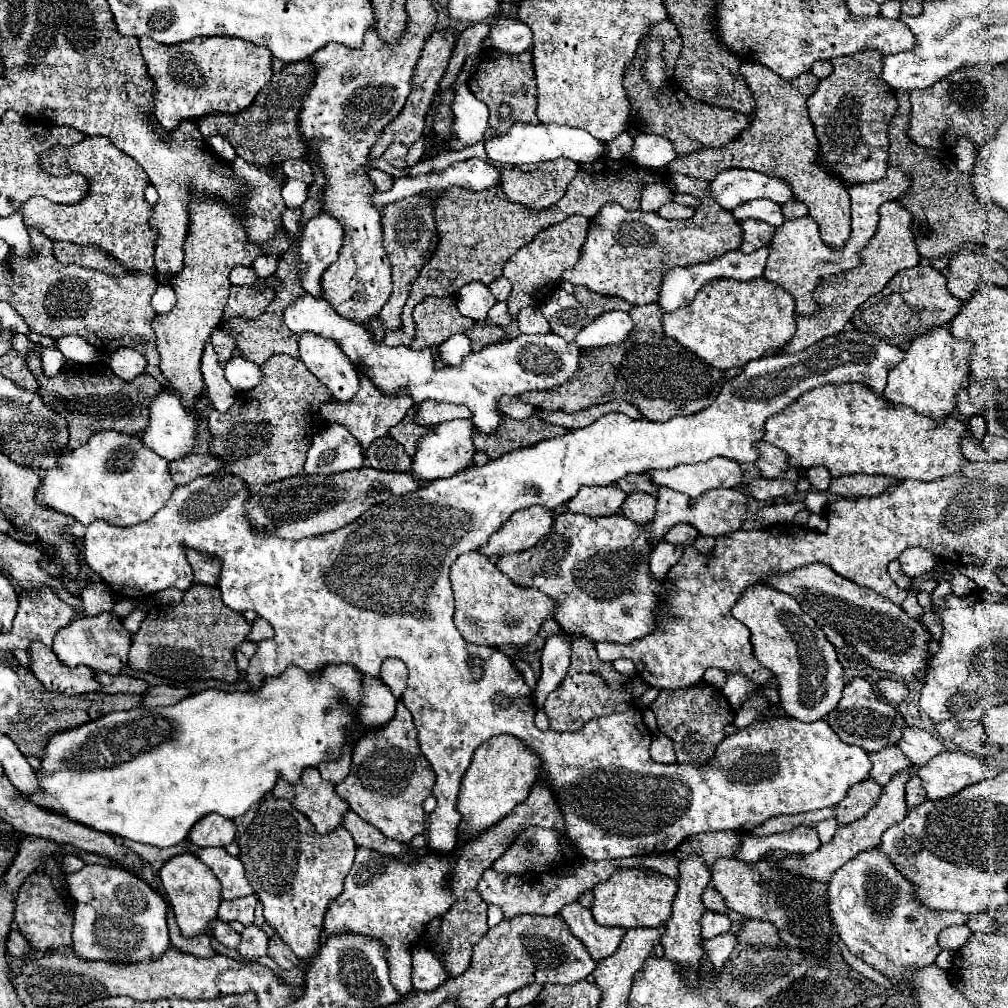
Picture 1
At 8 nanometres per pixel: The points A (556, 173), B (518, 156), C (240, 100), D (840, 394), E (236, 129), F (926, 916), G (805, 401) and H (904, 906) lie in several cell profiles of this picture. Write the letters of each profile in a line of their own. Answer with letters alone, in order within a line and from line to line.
A
B
C
D G
E
F H

